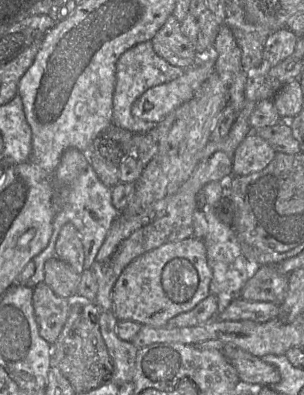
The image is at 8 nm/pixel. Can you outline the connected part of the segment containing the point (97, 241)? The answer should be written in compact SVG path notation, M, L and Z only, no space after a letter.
M75 148L67 149L61 156L59 165L53 174L53 231L46 248L32 259L35 271L26 282L25 285L27 287L34 288L37 284L44 281L45 262L56 257L55 244L60 230L65 224L71 223L77 229L84 249L83 269L90 270L113 222L120 214L111 202L112 188L105 186L98 179L87 160L87 156L88 153L83 153Z

